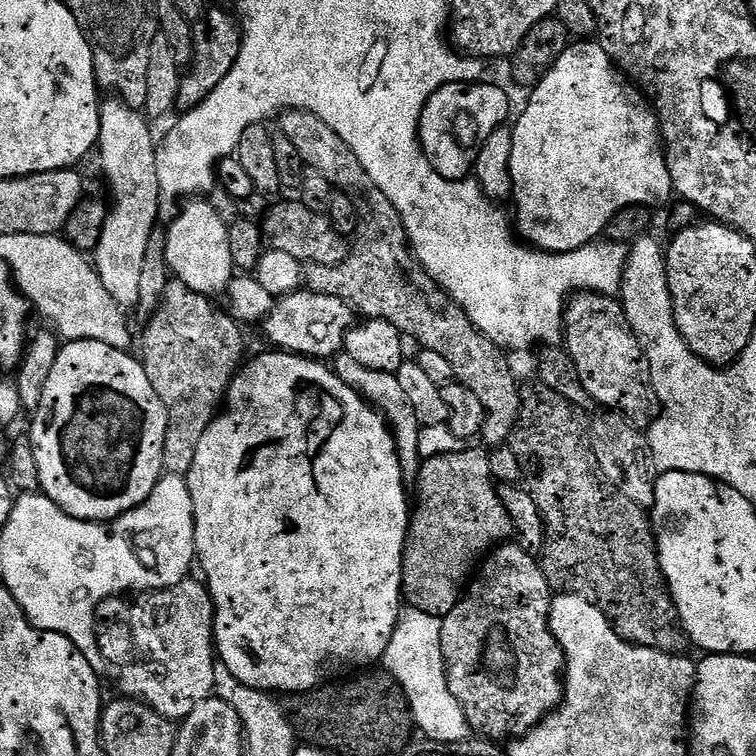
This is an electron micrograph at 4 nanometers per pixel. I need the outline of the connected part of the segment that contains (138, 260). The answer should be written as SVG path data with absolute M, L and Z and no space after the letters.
M108 98L101 103L100 106L100 143L98 145L98 156L100 152L100 164L104 167L104 176L108 179L108 188L112 191L112 200L110 199L110 207L108 217L106 218L106 230L102 230L102 242L98 242L94 253L94 267L96 273L102 278L102 286L106 286L106 290L110 290L110 298L114 298L114 302L118 302L121 308L125 310L135 309L140 303L140 291L142 290L142 270L144 269L144 259L146 258L146 250L150 246L150 238L153 232L158 228L158 217L160 215L160 187L158 186L158 166L156 165L156 150L158 147L157 137L152 137L152 132L148 129L145 113L139 108L131 108L125 100L119 98Z

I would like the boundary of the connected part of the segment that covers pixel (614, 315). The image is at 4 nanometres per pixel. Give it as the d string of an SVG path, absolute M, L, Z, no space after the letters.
M578 292L571 297L568 309L562 312L562 344L572 364L577 367L582 385L604 410L615 410L626 417L635 428L647 430L659 418L662 411L660 399L654 390L652 367L644 348L633 334L630 322L624 313L624 305L616 296L603 296L597 292Z

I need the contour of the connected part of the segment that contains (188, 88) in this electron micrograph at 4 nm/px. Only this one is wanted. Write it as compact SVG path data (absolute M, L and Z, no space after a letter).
M209 7L204 17L192 25L193 60L181 75L176 99L176 108L181 113L194 110L202 102L206 102L206 98L214 94L218 82L222 82L222 78L226 78L226 74L234 70L234 62L238 62L238 54L242 50L244 41L242 25L239 19L227 7L225 8Z

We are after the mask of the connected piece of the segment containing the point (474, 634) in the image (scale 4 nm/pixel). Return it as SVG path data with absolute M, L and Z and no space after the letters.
M505 542L492 549L486 559L479 565L474 579L467 585L459 602L450 610L450 614L442 617L442 658L446 670L446 682L450 686L450 694L458 698L462 710L466 714L466 722L473 733L493 742L504 742L509 738L519 738L536 728L549 712L556 711L564 695L564 651L554 638L548 625L548 615L552 609L554 590L548 584L541 561L526 548L519 548L514 542Z

